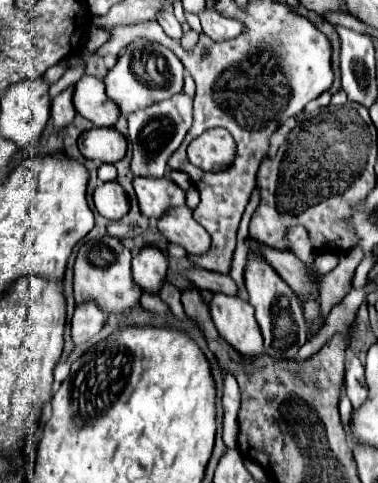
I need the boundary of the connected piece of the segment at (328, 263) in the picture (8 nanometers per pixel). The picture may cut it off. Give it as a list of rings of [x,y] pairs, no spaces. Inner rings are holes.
[[[329,252],[317,254],[315,266],[319,266],[319,272],[321,272],[321,274],[327,274],[329,270],[333,270],[335,264],[337,264],[337,254],[329,254]]]

